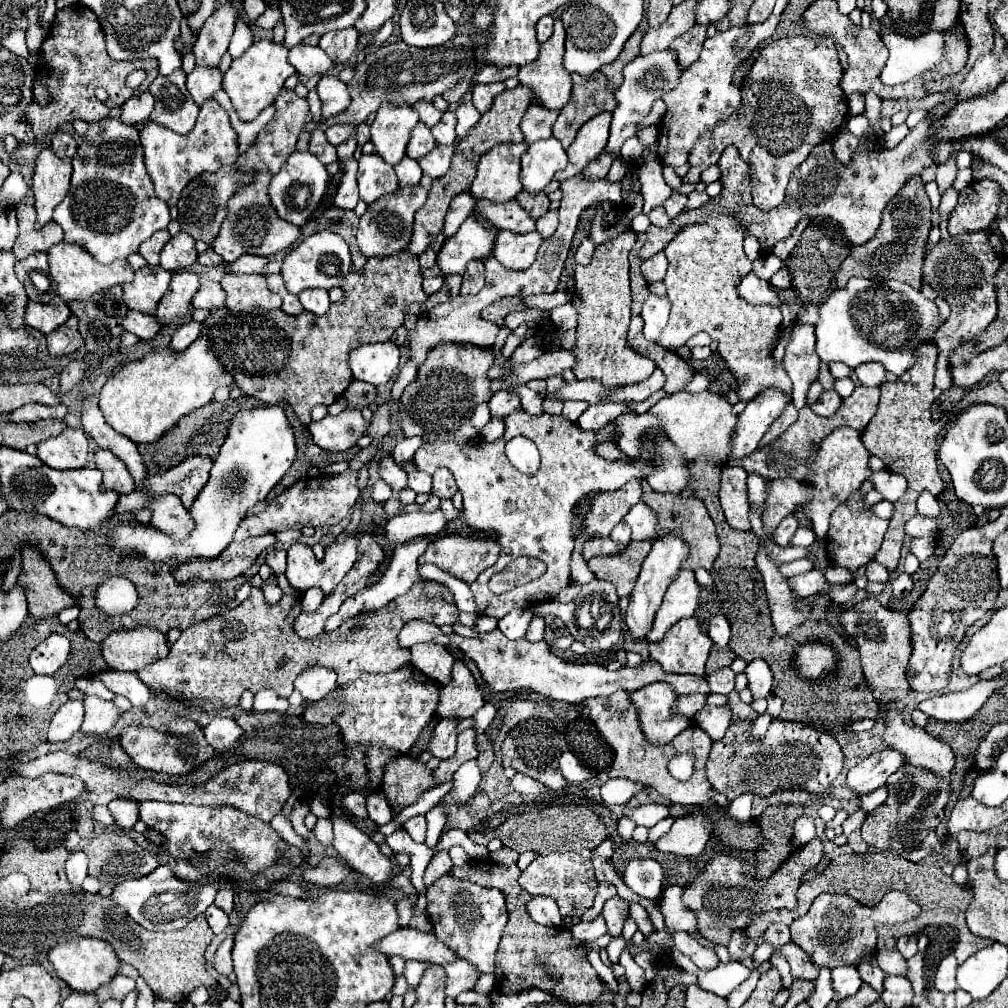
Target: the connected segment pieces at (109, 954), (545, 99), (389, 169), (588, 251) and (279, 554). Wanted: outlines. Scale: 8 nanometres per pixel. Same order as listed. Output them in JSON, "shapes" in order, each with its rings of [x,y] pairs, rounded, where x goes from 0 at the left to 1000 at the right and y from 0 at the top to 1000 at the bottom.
{"shapes":[[[[72,931],[68,935],[57,937],[49,942],[49,954],[57,968],[76,984],[94,984],[100,976],[108,976],[118,958],[118,950],[114,948],[110,937],[98,931]]],[[[553,18],[551,20],[551,32],[549,32],[549,36],[543,42],[537,44],[533,60],[529,63],[517,65],[515,73],[513,73],[515,83],[527,87],[531,99],[539,107],[545,107],[545,109],[557,109],[564,101],[564,95],[566,95],[566,75],[559,67],[559,62],[557,62],[559,60],[559,52],[561,52],[561,28],[559,28],[557,20]]],[[[374,153],[358,155],[354,181],[356,181],[356,196],[362,202],[368,202],[376,194],[392,190],[396,187],[390,165],[384,163],[382,159],[378,159],[378,155],[374,155]]],[[[580,236],[580,238],[576,240],[576,244],[572,246],[572,250],[570,250],[572,262],[584,262],[588,250],[590,250],[590,242],[588,242],[584,236]]],[[[271,546],[265,550],[265,560],[269,562],[271,567],[283,567],[283,546]]]]}

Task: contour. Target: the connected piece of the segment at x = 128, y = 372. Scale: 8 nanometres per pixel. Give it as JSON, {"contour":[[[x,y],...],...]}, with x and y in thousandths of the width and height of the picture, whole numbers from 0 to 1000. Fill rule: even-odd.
{"contour":[[[197,333],[184,349],[168,349],[168,345],[158,349],[148,349],[140,357],[126,359],[118,369],[108,373],[104,379],[100,391],[98,391],[98,403],[102,407],[102,413],[108,423],[112,423],[118,431],[126,433],[134,440],[152,440],[156,438],[164,429],[168,429],[184,411],[189,411],[197,403],[203,403],[211,397],[211,389],[217,383],[227,383],[229,371],[223,369],[215,353],[207,347],[205,333]]]}

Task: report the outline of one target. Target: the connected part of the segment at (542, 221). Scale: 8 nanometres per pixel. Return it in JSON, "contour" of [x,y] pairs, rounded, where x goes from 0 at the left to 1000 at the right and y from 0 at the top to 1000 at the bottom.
{"contour":[[[545,208],[543,212],[539,212],[539,214],[533,218],[533,230],[535,230],[539,236],[545,236],[545,234],[553,228],[553,220],[555,220],[555,212]]]}

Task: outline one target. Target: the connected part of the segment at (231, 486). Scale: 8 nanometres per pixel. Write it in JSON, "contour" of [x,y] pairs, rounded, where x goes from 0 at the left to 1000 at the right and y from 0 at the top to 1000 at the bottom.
{"contour":[[[279,401],[239,407],[233,411],[227,433],[219,442],[215,456],[211,458],[207,478],[197,488],[191,502],[186,506],[193,518],[193,526],[188,530],[188,534],[174,540],[170,532],[164,532],[164,528],[154,526],[150,520],[132,520],[120,516],[106,526],[108,542],[120,550],[136,550],[152,560],[168,562],[172,565],[191,556],[211,556],[219,552],[223,544],[227,544],[227,540],[233,536],[233,526],[243,514],[245,506],[265,494],[265,490],[289,464],[291,456],[293,433]]]}

